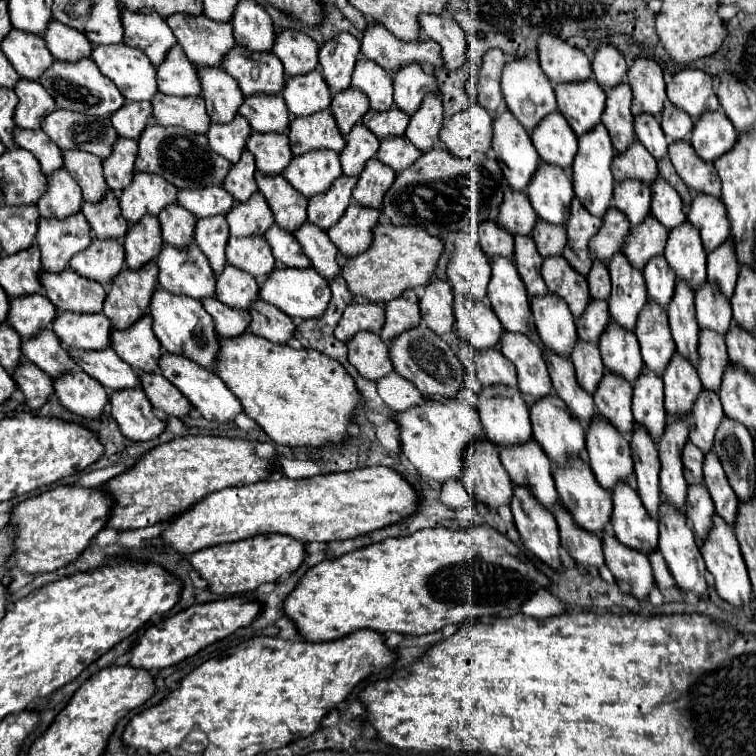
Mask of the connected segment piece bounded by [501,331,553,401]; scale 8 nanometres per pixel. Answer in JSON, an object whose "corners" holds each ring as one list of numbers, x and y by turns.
{"corners":[[505,331,501,337,501,353,515,365,519,377,519,391,531,395,535,401,549,397,553,391,543,351,527,337]]}

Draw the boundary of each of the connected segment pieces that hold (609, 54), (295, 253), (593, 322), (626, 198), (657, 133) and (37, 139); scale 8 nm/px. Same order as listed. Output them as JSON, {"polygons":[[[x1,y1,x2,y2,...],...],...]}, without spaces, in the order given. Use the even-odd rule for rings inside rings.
{"polygons":[[[603,45,597,49,597,53,593,57,593,75,603,91,617,87,625,79,627,69,629,67,627,67,623,55,615,47]],[[277,225,269,227,267,233,265,233,265,241,271,245,273,249,273,257,275,261,281,265,281,267,311,267,311,261,309,257,303,253,301,245,297,243,297,239,287,233,287,231,281,231,277,229]],[[591,299,591,303,585,309,585,313,575,323,577,323,577,335,579,335,579,339,585,341,585,343,597,345,601,333,611,323,607,301,595,301,595,299]],[[641,181,617,183,613,193,613,207,627,215,631,225,641,225,651,213,651,187]],[[637,115,635,117,635,135,657,161,667,157,667,141,665,141,663,129,661,129,657,117]],[[19,129,13,133,15,143,27,151,31,151,39,163,45,175,53,175,55,171,63,169,63,153,61,149,57,149,57,145,53,145,53,141,49,141,49,137,39,129,39,131,29,131,29,129]]]}

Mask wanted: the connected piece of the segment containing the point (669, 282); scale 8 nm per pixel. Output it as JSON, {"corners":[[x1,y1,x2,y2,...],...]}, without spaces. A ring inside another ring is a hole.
{"corners":[[653,257,653,261,649,261,649,265,645,265,643,277,645,277,645,283,647,283,649,299,653,303,657,303,659,307,667,309,671,299,673,299,673,293,675,293,677,277,669,269,665,257]]}

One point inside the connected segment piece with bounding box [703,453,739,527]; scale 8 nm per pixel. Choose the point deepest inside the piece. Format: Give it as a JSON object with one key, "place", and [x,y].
{"place":[726,504]}

